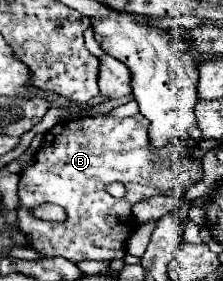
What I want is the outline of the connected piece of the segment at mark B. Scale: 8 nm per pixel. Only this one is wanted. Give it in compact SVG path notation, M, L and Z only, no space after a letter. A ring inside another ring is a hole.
M135 114L131 118L113 118L113 116L97 116L97 118L77 118L67 120L61 124L55 124L47 136L45 144L37 152L37 160L33 166L25 168L21 172L19 182L19 228L23 234L31 236L31 246L35 250L41 250L45 256L63 256L71 262L81 260L105 260L111 262L115 258L125 256L125 246L129 236L135 232L137 224L131 216L131 206L135 202L141 202L143 198L159 194L159 188L183 188L197 180L201 180L203 172L199 170L199 160L187 158L187 160L171 160L171 168L167 172L155 172L151 168L151 148L149 148L149 122ZM113 182L121 182L125 186L123 198L113 198L107 192L107 186ZM37 204L57 204L63 206L67 212L65 222L47 222L33 216L33 208Z

